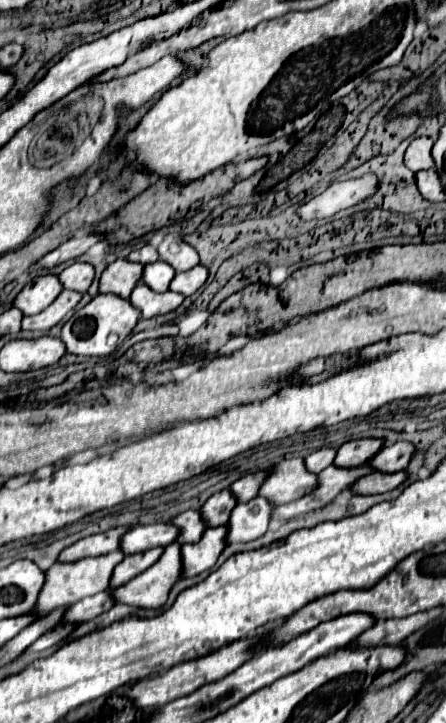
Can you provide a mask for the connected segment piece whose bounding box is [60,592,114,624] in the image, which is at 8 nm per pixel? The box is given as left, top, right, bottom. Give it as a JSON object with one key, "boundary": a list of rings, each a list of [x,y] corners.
{"boundary":[[[100,592],[96,596],[80,600],[72,608],[68,608],[64,612],[60,624],[82,624],[82,622],[88,622],[88,620],[100,616],[102,612],[110,610],[112,606],[114,606],[114,600],[106,592]]]}

